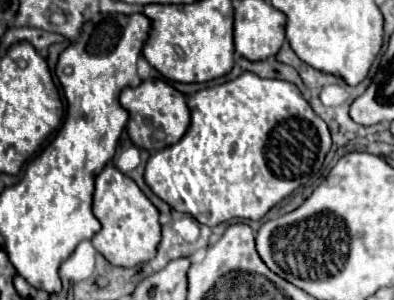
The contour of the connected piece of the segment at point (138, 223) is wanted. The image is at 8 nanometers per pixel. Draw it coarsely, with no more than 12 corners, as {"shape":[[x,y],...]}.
{"shape":[[113,164],[95,180],[95,250],[113,266],[149,262],[159,212]]}

